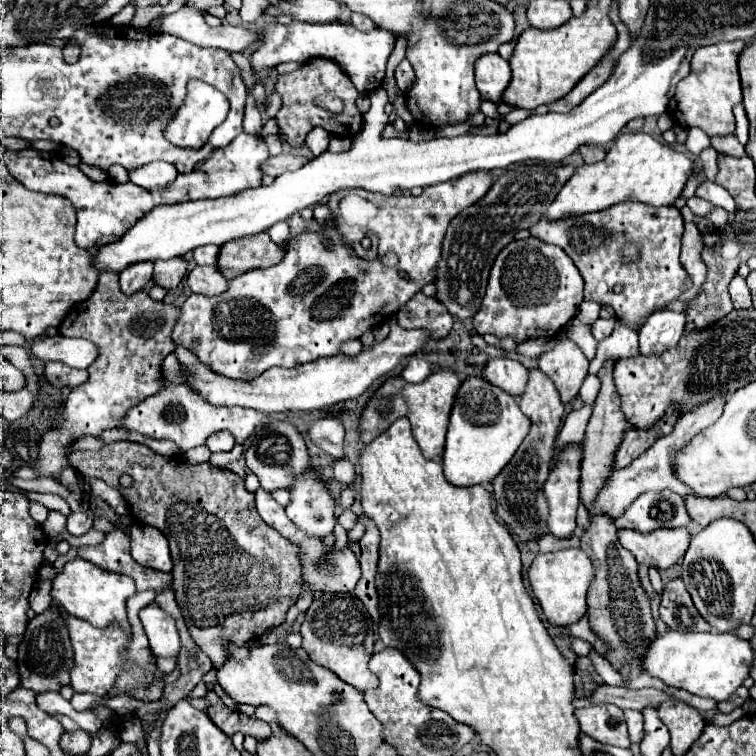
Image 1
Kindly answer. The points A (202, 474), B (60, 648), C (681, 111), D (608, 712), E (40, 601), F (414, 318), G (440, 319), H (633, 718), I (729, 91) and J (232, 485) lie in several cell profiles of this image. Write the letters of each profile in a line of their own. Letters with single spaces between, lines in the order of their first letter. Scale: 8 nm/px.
A J
B
C I
D
E
F G
H

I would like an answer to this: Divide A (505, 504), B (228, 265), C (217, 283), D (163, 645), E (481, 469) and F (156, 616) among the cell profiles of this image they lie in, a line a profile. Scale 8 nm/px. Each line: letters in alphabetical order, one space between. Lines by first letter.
A
B
C
D F
E

